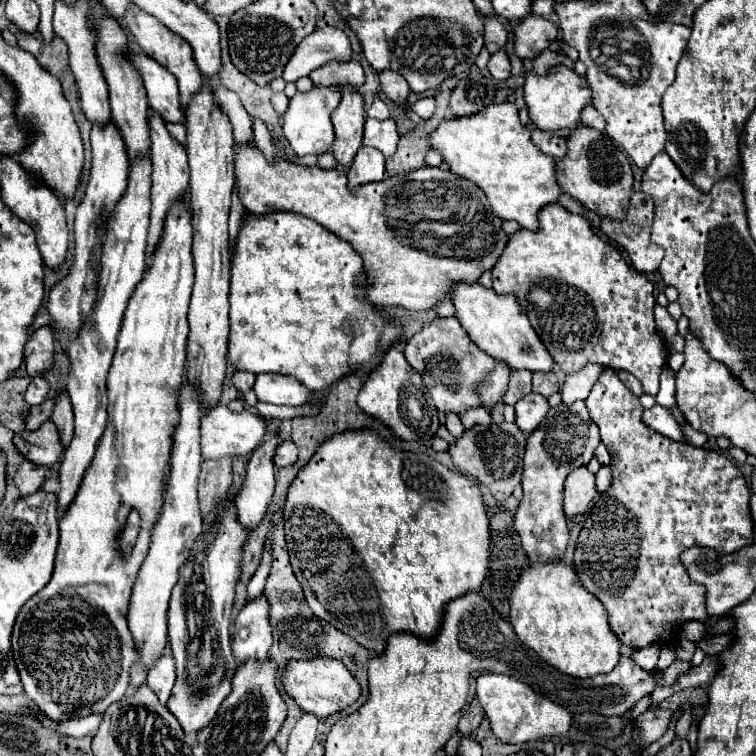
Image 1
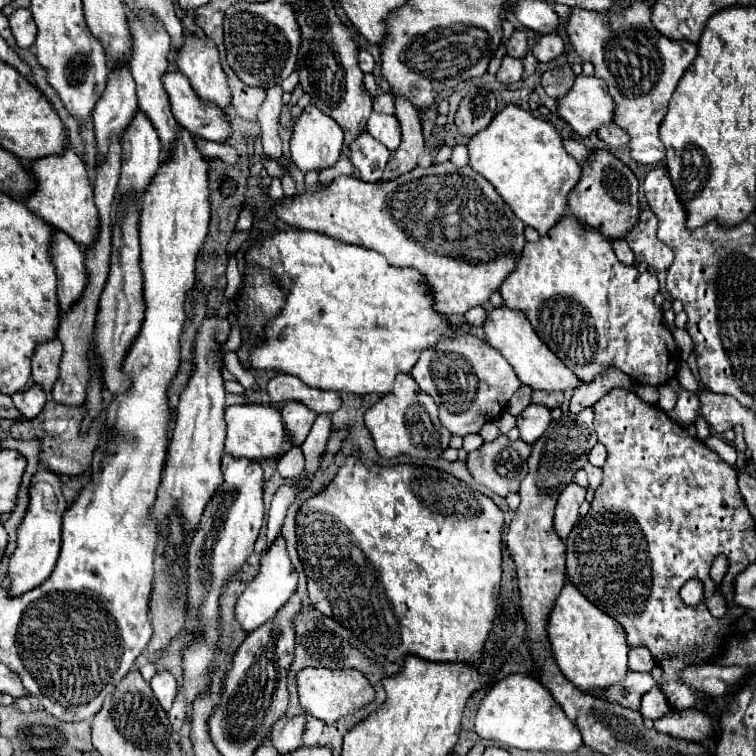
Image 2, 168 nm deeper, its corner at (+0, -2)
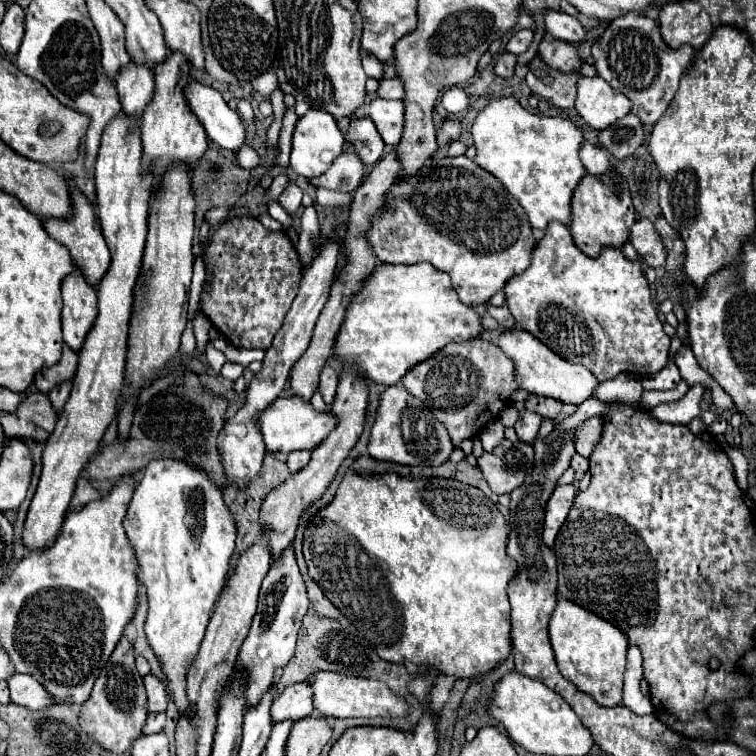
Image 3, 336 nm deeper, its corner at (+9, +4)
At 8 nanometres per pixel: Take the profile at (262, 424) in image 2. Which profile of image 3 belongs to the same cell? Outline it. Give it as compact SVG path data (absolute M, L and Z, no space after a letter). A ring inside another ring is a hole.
M281 397L277 399L275 405L267 407L261 413L261 431L263 439L267 445L267 451L271 453L291 453L291 451L301 451L301 449L315 449L335 427L337 427L337 417L325 409L317 411L311 401L305 401L301 397Z

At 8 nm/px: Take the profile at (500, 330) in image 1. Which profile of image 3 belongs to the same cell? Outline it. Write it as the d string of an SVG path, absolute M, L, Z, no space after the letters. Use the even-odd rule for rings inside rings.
M509 329L499 337L499 347L515 361L515 373L517 383L521 389L539 395L539 397L551 397L561 403L569 405L581 405L581 401L593 397L593 389L599 385L597 377L589 369L585 369L579 363L569 363L555 355L547 345L537 341L533 335L529 335L523 329Z

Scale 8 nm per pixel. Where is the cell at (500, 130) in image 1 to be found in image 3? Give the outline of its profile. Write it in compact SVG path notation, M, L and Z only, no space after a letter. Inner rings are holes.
M513 97L493 99L475 119L473 123L473 139L477 147L475 163L485 171L491 171L517 201L525 207L531 227L547 229L551 221L559 221L563 225L571 223L571 197L575 187L585 177L587 169L579 159L579 147L583 143L583 131L569 119L561 117L541 117L527 109L523 109Z

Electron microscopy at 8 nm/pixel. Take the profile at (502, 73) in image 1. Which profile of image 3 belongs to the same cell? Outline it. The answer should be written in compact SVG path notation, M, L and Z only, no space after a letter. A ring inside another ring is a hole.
M499 53L497 57L495 57L495 75L499 75L499 77L511 77L513 75L513 71L515 71L515 63L517 63L517 55L513 55L513 53Z

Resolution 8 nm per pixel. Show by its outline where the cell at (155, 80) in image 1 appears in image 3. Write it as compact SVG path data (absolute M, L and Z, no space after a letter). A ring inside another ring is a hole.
M191 81L185 89L189 107L203 123L207 137L219 147L237 153L245 145L245 127L237 111L233 111L219 91Z

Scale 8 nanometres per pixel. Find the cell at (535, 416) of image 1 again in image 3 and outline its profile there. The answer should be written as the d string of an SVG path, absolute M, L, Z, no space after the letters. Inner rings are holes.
M523 411L519 421L515 423L515 431L519 435L521 441L525 443L533 443L537 439L537 433L539 433L539 425L541 425L541 417L537 417L537 413L531 413L531 411Z

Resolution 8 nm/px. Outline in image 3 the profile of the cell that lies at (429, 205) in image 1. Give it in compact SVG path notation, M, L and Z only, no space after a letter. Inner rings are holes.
M431 157L417 175L397 181L387 195L383 215L373 221L367 237L383 263L413 265L419 261L433 261L435 269L449 271L451 283L465 305L489 303L511 277L525 271L537 245L521 203L511 197L497 177L467 157Z

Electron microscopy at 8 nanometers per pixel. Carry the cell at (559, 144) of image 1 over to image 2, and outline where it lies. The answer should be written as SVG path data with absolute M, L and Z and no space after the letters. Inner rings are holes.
M564 139L564 149L566 149L568 155L572 155L574 159L578 159L580 163L586 161L586 157L590 155L590 149L584 147L584 145L582 145L580 141L576 141L576 139Z

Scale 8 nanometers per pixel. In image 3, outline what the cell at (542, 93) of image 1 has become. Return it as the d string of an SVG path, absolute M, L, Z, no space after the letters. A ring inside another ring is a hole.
M579 77L575 109L589 127L601 131L625 117L631 107L633 103L601 77Z

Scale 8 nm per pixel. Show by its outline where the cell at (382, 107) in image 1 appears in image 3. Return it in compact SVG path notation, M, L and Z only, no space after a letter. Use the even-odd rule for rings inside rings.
M383 79L379 83L379 91L377 91L379 97L383 99L403 99L405 97L405 91L403 91L403 85L401 85L401 79Z

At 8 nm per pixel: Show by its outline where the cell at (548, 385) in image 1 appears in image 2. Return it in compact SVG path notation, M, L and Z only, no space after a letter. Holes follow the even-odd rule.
M534 391L532 403L540 403L540 405L546 405L548 409L554 409L564 403L564 395L562 391Z

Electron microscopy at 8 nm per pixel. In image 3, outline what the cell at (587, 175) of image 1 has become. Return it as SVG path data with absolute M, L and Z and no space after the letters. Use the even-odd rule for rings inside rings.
M615 171L605 177L585 175L573 195L573 221L569 225L575 245L589 257L599 257L603 247L623 247L629 241L633 223L637 221L629 185Z

